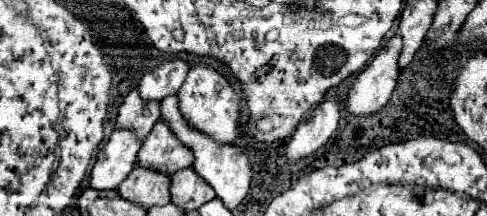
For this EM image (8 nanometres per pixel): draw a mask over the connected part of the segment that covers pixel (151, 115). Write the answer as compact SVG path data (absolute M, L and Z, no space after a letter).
M133 88L119 106L117 126L131 128L139 134L139 138L145 138L151 132L155 120L161 116L159 104L161 102L157 100L143 100L139 96L139 90Z

